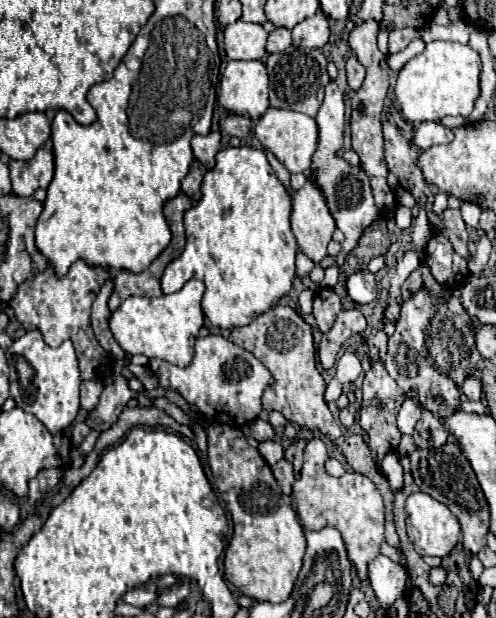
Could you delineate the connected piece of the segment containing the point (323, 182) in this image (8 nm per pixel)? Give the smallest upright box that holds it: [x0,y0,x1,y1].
[310,81,378,270]

